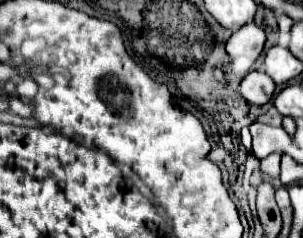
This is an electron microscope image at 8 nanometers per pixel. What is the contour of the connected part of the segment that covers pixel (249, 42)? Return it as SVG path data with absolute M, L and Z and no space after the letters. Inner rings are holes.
M248 23L242 29L234 31L232 37L226 41L226 53L232 59L248 57L250 61L256 61L264 49L264 41L266 41L266 33L254 23Z

